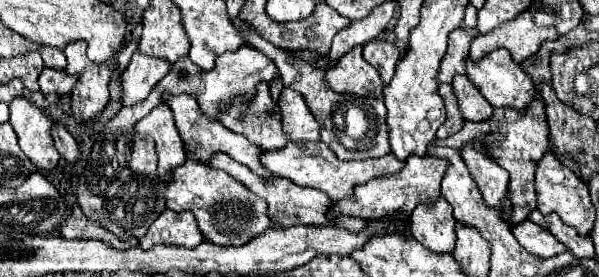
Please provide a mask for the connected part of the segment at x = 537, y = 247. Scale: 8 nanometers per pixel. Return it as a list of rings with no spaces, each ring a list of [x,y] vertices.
[[[523,221],[513,227],[515,239],[531,253],[537,257],[555,257],[565,251],[563,243],[559,243],[545,227],[533,223],[533,221]]]

